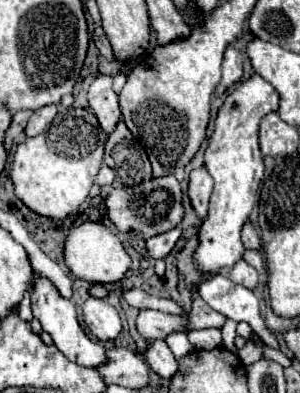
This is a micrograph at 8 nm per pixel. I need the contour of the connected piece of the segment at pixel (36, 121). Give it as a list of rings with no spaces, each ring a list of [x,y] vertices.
[[[45,105],[45,107],[37,109],[37,111],[33,111],[33,115],[31,115],[31,119],[29,119],[27,127],[25,127],[27,137],[39,135],[53,121],[55,115],[57,115],[57,105]]]

